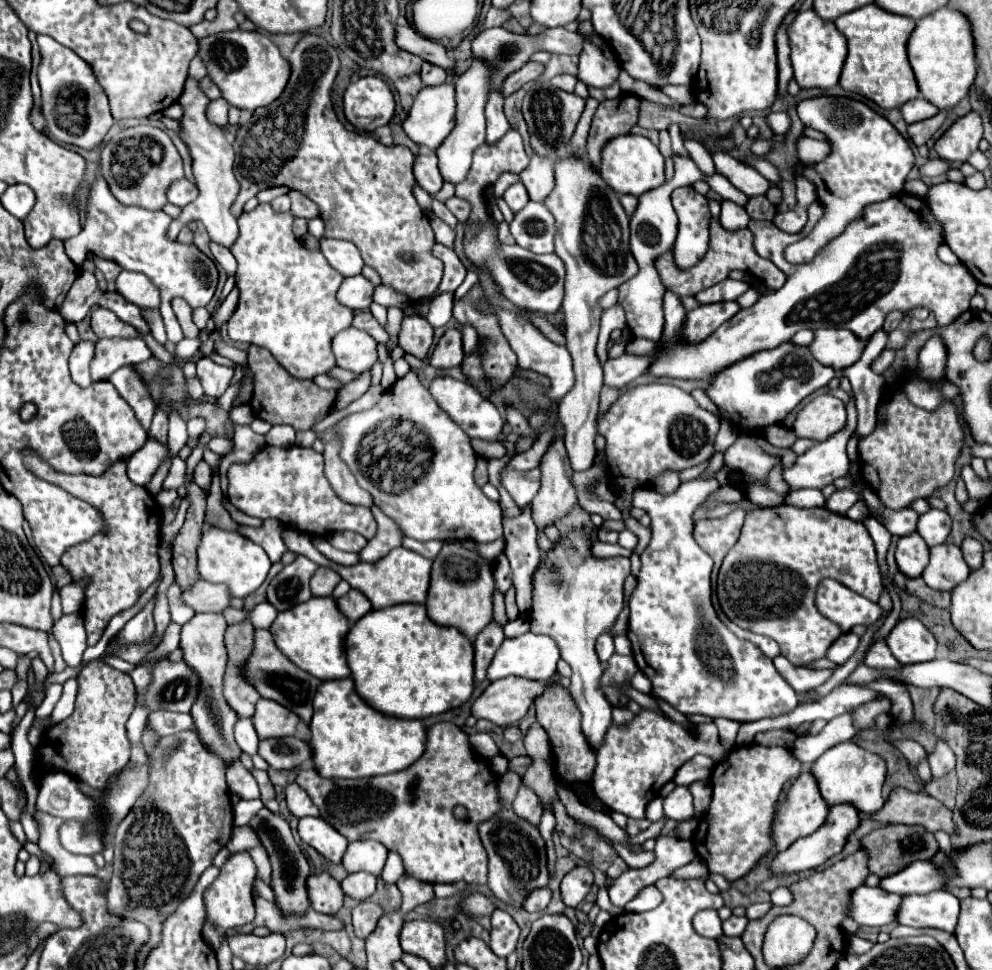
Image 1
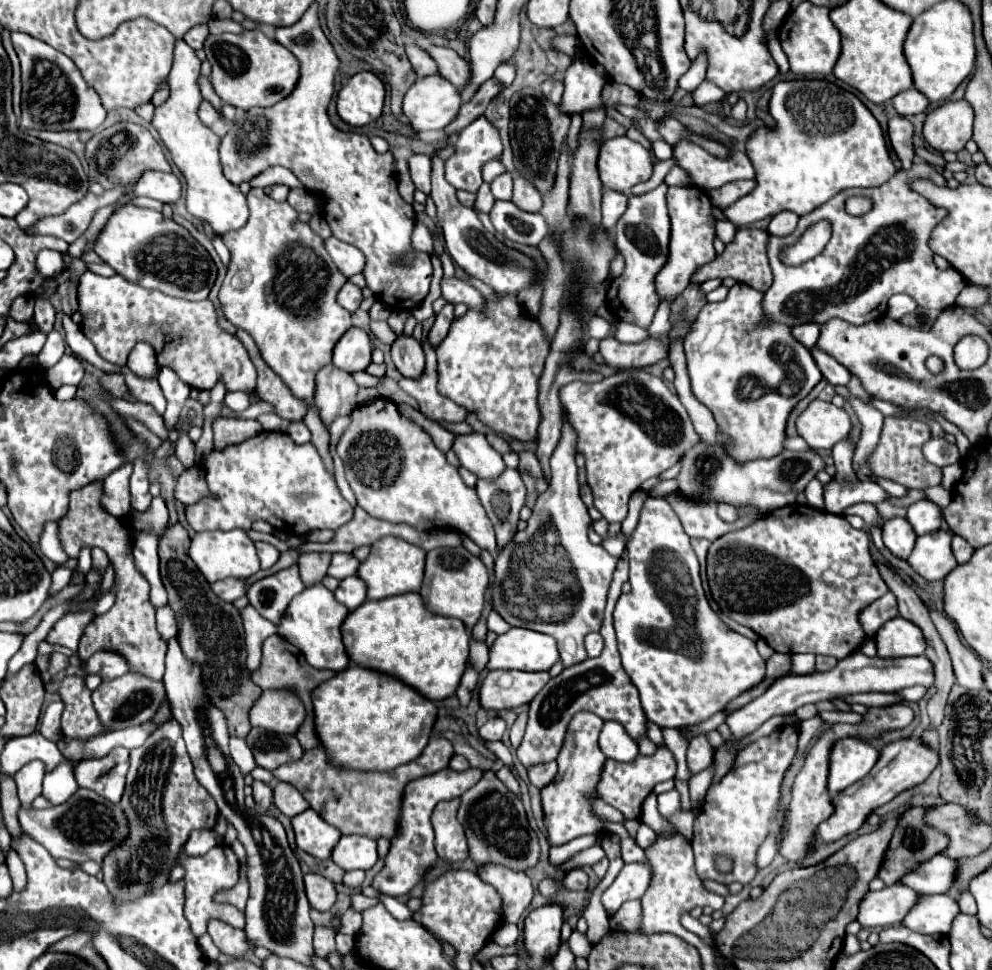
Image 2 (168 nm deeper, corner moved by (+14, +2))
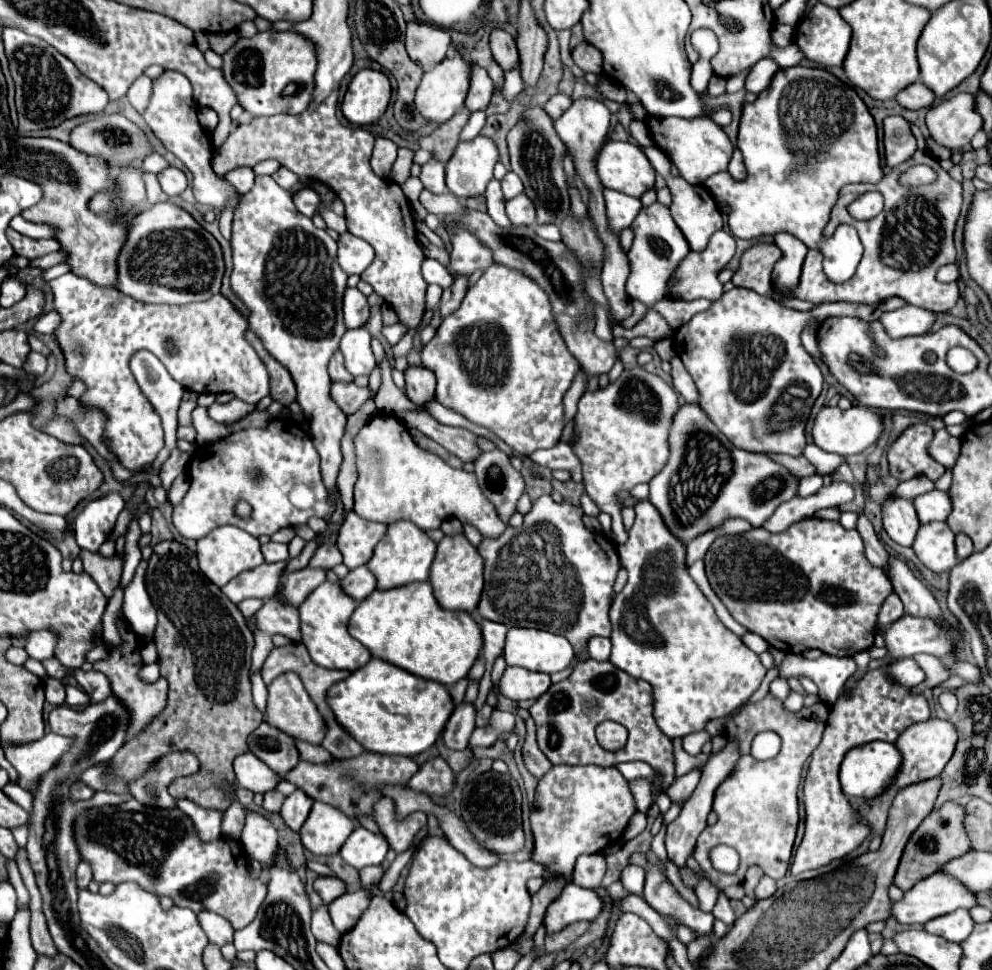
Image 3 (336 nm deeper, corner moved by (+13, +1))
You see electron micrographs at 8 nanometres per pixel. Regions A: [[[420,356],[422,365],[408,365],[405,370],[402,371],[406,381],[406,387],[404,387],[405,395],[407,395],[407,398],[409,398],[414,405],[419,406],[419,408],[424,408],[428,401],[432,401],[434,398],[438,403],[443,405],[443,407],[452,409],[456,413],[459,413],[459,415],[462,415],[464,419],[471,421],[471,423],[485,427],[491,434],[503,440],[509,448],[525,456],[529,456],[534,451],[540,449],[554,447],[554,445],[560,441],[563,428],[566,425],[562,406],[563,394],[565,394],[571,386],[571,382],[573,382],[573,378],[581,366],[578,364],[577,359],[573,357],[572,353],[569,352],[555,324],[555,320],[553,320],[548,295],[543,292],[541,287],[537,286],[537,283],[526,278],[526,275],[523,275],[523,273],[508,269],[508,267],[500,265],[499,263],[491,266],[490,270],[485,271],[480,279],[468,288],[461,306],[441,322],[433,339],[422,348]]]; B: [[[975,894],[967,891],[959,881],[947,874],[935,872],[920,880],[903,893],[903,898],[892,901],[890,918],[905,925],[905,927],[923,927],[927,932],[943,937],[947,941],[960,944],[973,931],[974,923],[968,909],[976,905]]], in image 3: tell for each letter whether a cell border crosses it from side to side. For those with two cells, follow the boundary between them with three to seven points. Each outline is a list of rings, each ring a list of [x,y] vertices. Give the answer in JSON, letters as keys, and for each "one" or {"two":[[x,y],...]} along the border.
{"A":{"two":[[422,364],[434,375],[434,397]]},"B":{"two":[[967,910],[960,907],[934,916],[921,925]]}}

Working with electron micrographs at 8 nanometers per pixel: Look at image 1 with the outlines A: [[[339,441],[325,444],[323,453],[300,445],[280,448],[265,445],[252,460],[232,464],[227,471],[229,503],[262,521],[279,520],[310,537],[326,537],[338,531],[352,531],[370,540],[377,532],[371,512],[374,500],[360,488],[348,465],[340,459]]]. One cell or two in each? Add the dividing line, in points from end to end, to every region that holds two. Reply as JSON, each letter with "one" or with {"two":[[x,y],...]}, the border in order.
{"A":{"two":[[323,453],[325,478],[333,491],[348,503],[364,505],[370,509]]}}

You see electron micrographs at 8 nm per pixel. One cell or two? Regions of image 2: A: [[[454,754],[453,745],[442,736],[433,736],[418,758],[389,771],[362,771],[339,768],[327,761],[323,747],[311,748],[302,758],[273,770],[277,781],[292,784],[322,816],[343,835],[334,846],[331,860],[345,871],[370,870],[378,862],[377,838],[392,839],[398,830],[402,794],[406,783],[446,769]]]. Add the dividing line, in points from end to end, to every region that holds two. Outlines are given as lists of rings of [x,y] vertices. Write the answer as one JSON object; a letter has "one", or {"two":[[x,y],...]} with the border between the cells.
{"A":{"two":[[343,835],[355,833],[372,837],[375,840]]}}

